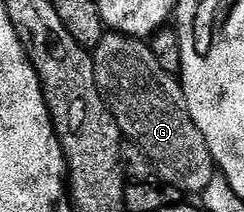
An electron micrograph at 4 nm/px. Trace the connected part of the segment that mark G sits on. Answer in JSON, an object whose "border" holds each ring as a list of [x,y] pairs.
{"border":[[[108,31],[93,50],[93,74],[97,90],[109,114],[113,114],[120,132],[148,156],[157,169],[158,179],[162,183],[172,184],[180,193],[202,194],[205,186],[209,186],[209,182],[217,175],[215,159],[211,157],[201,130],[197,130],[189,114],[182,83],[172,73],[161,70],[157,58],[153,58],[150,43],[134,36],[122,36],[119,32]]]}

